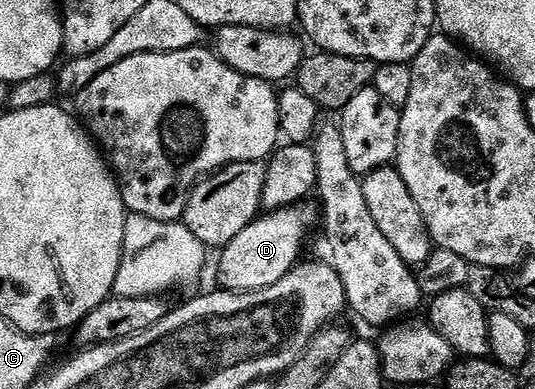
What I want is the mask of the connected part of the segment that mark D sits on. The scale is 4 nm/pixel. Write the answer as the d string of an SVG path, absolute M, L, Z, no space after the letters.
M309 204L289 206L287 210L274 210L257 217L245 230L238 232L228 246L223 247L220 258L219 285L226 290L243 292L261 290L270 284L278 284L282 276L292 271L301 261L300 249L308 229L318 222L318 210Z

